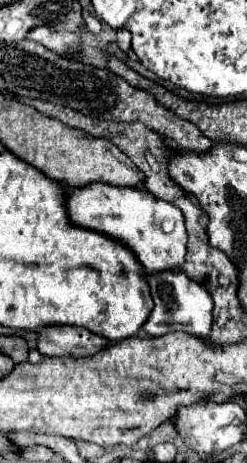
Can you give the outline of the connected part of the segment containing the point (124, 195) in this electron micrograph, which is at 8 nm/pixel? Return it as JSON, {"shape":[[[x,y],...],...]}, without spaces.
{"shape":[[[96,181],[96,183],[88,183],[86,187],[64,185],[64,189],[66,189],[66,213],[68,213],[70,223],[76,227],[82,227],[82,229],[100,231],[102,235],[120,241],[124,247],[130,247],[136,261],[140,261],[144,273],[158,273],[158,271],[166,271],[166,269],[176,271],[184,263],[188,235],[184,229],[184,217],[176,205],[156,199],[142,187],[116,187],[116,185]]]}

